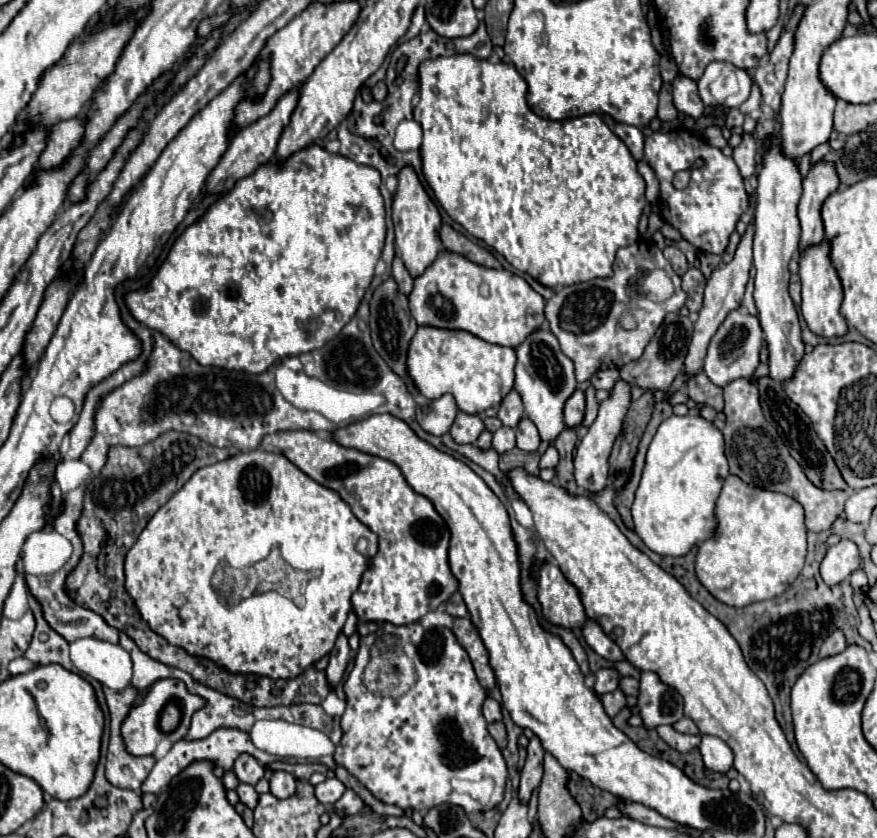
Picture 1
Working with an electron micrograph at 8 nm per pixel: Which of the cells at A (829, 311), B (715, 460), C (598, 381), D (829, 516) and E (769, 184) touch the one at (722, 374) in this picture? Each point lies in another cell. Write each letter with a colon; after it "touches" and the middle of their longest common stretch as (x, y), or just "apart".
A: apart
B: apart
C: apart
D: touches (737, 378)
E: touches (761, 329)

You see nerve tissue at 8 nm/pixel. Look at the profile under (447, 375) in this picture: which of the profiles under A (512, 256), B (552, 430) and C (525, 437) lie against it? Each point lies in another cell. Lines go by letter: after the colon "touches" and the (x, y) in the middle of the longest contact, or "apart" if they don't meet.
A: apart
B: touches (514, 368)
C: apart

